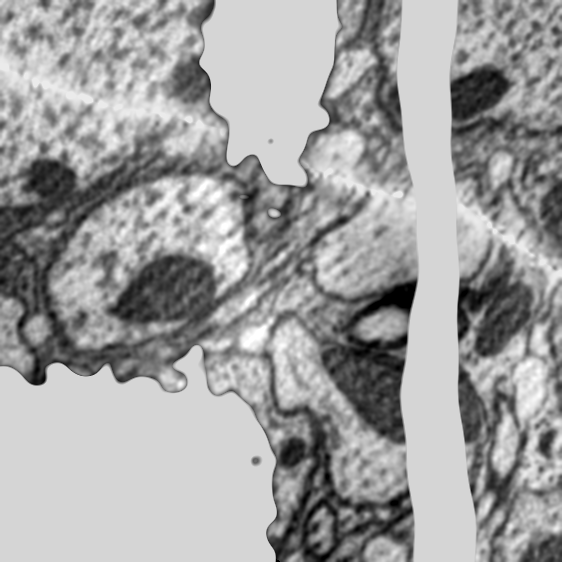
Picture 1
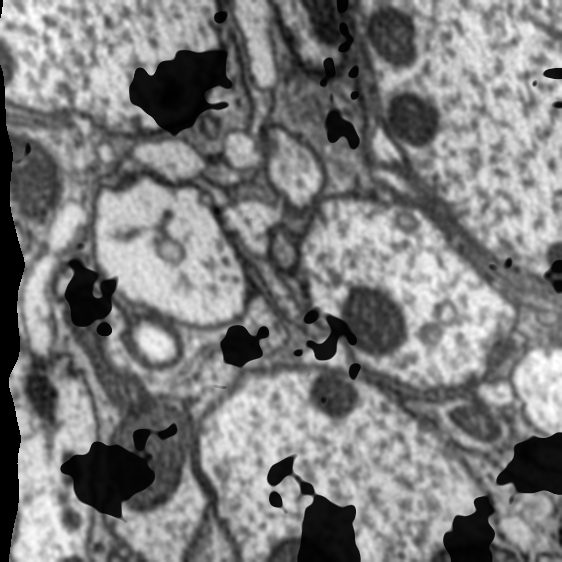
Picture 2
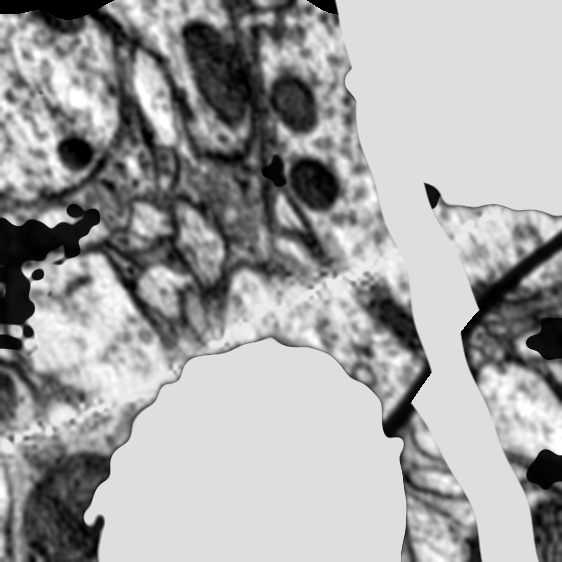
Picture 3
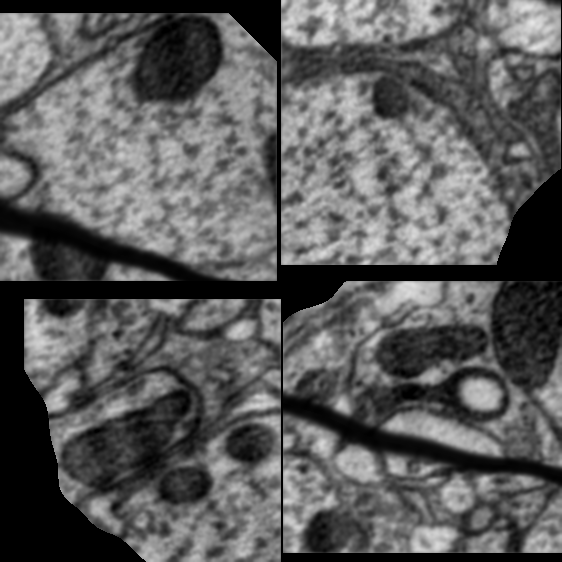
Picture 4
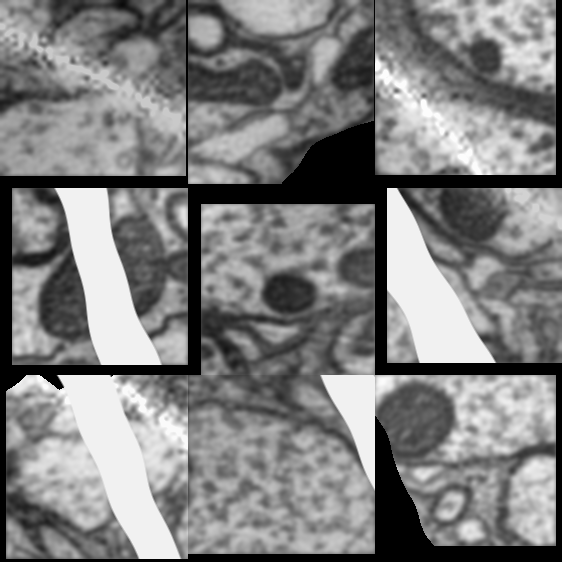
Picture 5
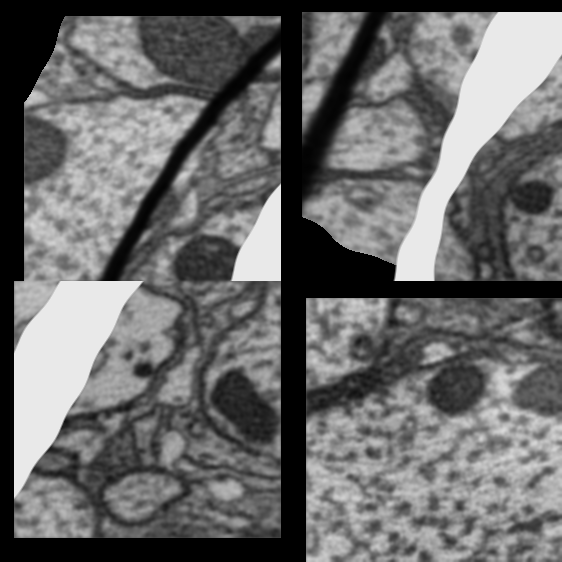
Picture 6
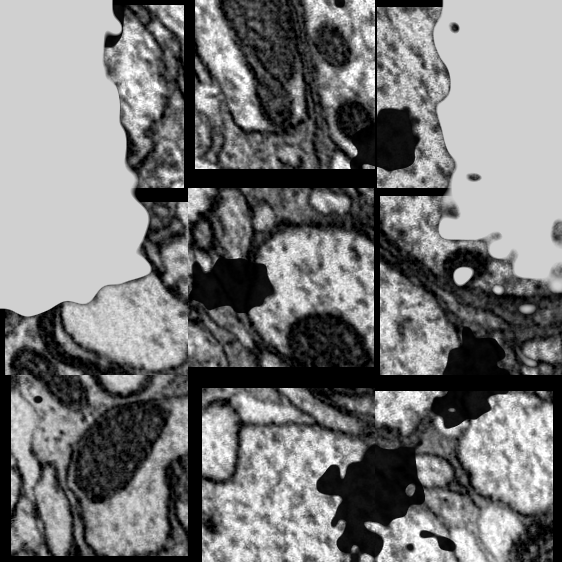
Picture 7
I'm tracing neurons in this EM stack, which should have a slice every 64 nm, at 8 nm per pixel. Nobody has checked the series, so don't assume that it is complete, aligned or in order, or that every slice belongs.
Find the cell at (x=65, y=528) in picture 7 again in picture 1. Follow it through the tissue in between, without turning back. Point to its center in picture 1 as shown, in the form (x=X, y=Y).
(x=507, y=436)

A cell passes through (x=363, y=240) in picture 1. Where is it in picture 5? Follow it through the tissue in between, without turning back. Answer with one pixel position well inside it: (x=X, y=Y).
(x=79, y=160)

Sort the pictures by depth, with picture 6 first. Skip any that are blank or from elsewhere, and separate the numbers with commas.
6, 2, 3, 5, 4, 7, 1

